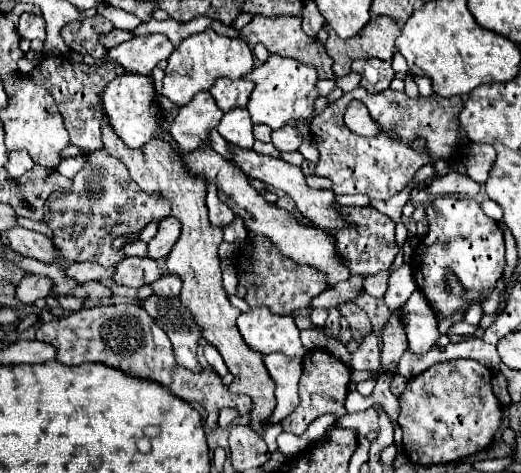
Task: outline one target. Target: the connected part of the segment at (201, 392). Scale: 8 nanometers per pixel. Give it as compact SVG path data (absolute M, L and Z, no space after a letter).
M108 305L108 307L82 307L68 317L44 323L36 331L36 339L50 343L58 349L58 361L66 365L82 365L88 361L106 363L128 375L152 379L176 397L202 405L208 411L208 423L216 423L218 411L222 407L238 407L242 413L250 409L250 401L244 395L234 395L222 383L214 371L192 373L178 365L172 353L172 343L168 335L154 323L154 319L140 305Z

